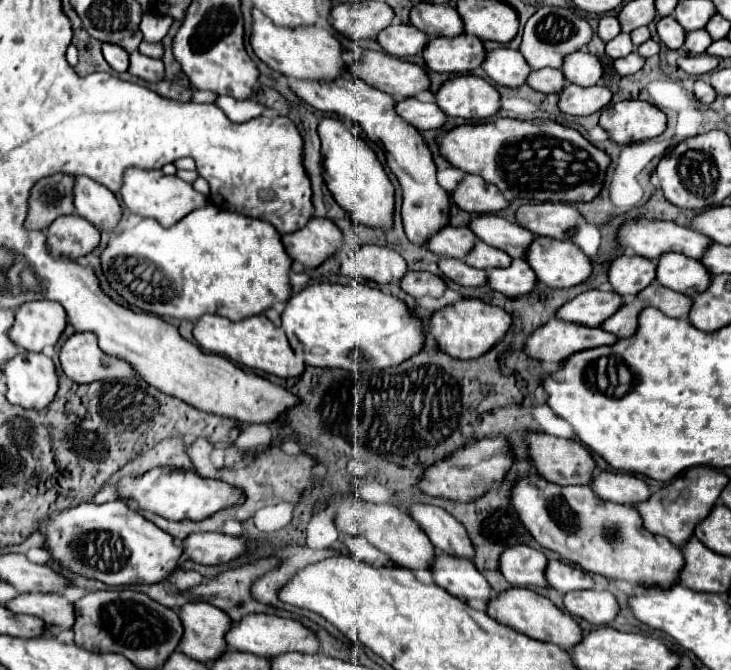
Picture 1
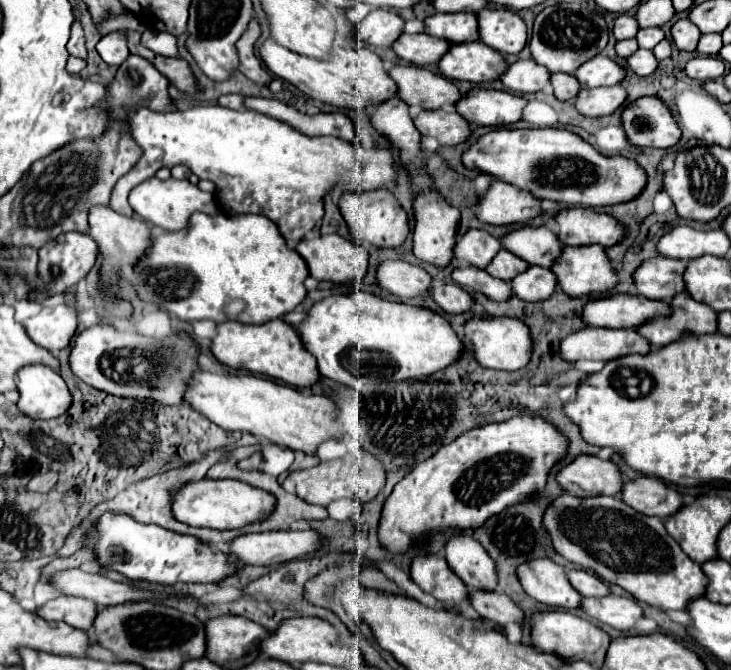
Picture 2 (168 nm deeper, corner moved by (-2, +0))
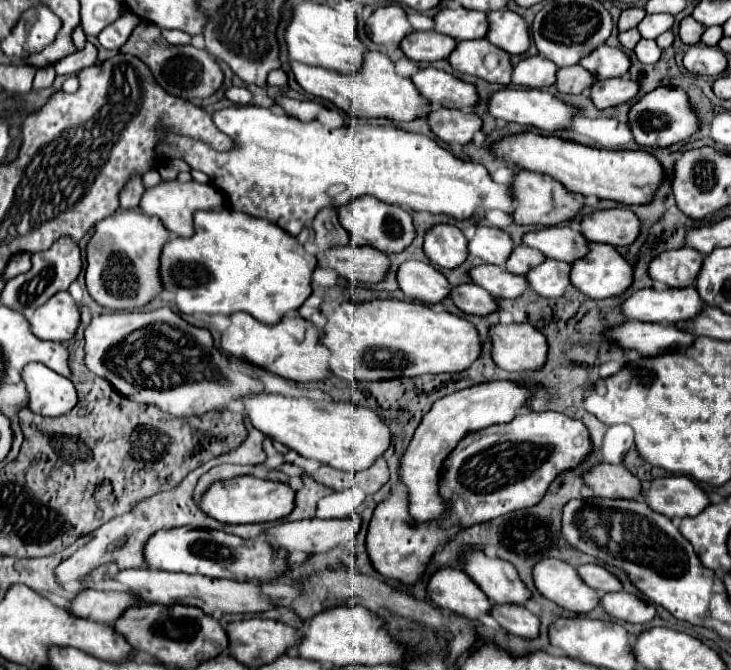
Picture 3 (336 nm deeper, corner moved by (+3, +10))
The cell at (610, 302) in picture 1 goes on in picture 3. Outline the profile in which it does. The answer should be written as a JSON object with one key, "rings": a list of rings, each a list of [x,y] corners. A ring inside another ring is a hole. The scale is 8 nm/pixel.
{"rings":[[[643,288],[633,292],[621,306],[623,314],[639,322],[689,322],[703,308],[703,300],[695,288],[673,288],[673,290],[651,290]]]}

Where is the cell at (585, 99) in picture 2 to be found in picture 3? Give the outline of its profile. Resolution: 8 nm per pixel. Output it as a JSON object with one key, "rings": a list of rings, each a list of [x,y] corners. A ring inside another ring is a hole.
{"rings":[[[609,78],[597,80],[591,86],[591,100],[597,108],[611,108],[633,100],[639,92],[639,82],[629,78]]]}

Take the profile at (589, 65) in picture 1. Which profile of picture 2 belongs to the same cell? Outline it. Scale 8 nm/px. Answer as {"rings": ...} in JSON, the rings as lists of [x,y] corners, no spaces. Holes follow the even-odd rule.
{"rings":[[[604,54],[594,56],[592,60],[584,62],[574,76],[578,78],[582,88],[598,88],[598,86],[616,86],[624,78],[624,68],[618,66]]]}

